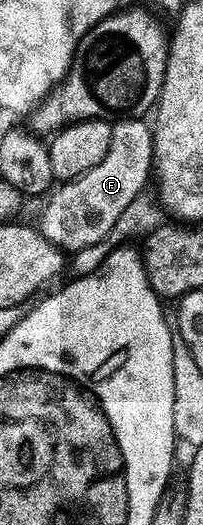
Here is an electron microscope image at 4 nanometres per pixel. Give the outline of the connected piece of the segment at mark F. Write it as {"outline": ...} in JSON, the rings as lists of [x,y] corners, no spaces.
{"outline":[[[144,117],[114,121],[107,156],[103,156],[103,160],[90,170],[82,170],[77,178],[62,181],[44,199],[39,229],[47,241],[65,252],[76,252],[106,241],[127,204],[143,194],[145,181],[151,178],[153,131],[150,123],[145,121]]]}

